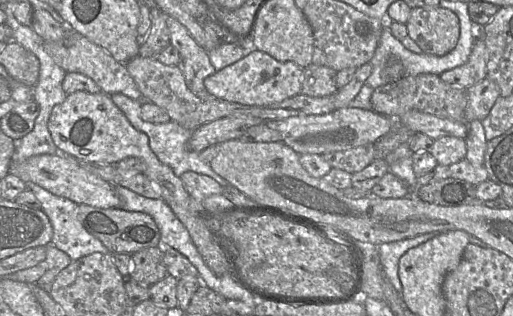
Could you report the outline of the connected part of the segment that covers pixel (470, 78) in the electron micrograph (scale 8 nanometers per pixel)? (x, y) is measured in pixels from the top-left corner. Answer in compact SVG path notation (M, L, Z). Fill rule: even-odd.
M478 36L474 42L468 61L440 74L446 83L468 88L487 77L487 51L484 39Z

